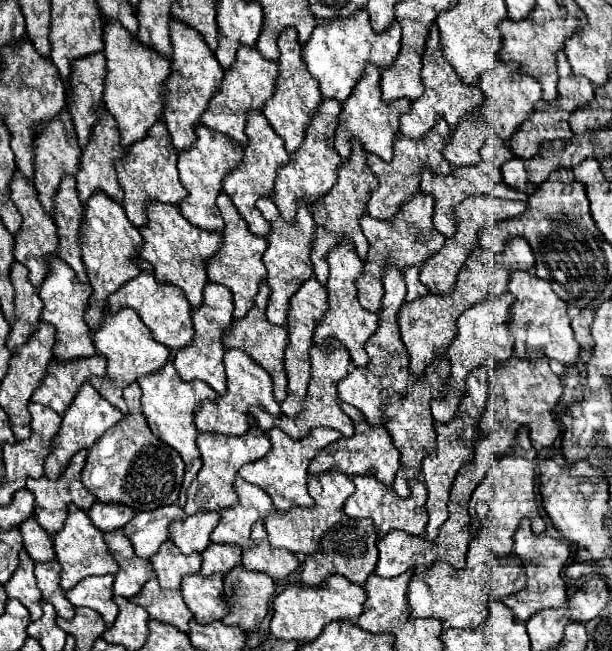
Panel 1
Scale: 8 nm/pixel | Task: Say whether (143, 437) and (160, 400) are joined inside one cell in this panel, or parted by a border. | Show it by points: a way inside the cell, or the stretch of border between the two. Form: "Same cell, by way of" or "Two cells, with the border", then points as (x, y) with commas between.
Two cells, with the border (137, 381), (142, 390), (142, 411), (151, 432), (165, 442), (165, 444), (172, 446), (181, 455), (185, 463), (184, 480), (177, 503)

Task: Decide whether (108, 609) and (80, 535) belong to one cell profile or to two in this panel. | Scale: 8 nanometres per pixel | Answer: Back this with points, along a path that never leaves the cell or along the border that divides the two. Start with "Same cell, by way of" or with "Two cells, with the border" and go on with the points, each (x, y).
Two cells, with the border (65, 591), (71, 590), (73, 586), (76, 586), (78, 583), (80, 583), (81, 580), (84, 580), (89, 576), (107, 574), (114, 575)

